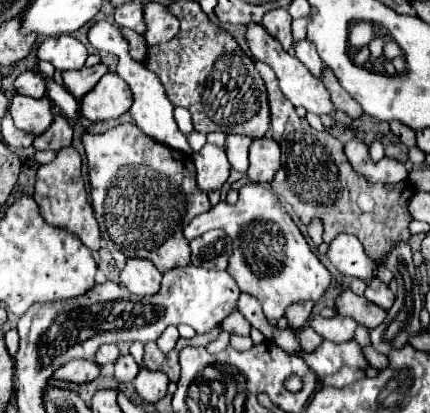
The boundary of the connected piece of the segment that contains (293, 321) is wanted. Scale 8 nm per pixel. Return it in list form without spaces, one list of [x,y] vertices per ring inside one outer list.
[[[298,302],[296,306],[290,306],[288,308],[288,314],[286,314],[286,320],[288,320],[288,328],[292,332],[298,332],[306,320],[310,318],[310,312],[312,312],[312,302]]]

